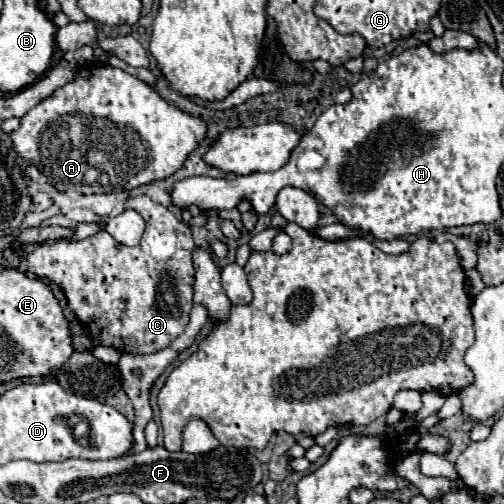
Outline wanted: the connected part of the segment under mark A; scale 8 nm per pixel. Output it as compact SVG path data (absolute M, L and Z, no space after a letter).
M90 63L80 67L76 81L64 85L64 89L58 89L52 97L30 109L22 117L20 129L12 131L10 137L18 155L34 161L38 169L48 177L48 183L52 183L58 191L96 195L130 191L150 181L170 177L184 165L188 155L206 137L206 131L208 127L200 117L168 103L144 81L116 67Z

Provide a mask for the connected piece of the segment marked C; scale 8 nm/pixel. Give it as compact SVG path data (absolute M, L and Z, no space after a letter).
M146 195L128 197L124 201L124 209L134 209L146 219L146 235L136 247L122 247L106 230L98 232L84 241L46 241L36 253L30 253L28 271L40 279L50 279L60 285L68 299L68 307L78 317L78 321L88 329L92 345L114 347L120 353L132 355L150 355L166 349L176 337L180 337L188 325L190 309L192 309L192 249L196 247L192 241L192 233L188 225L184 225L176 215Z

